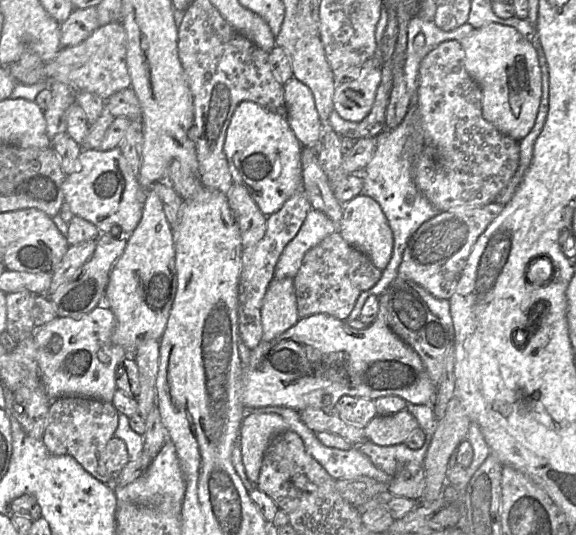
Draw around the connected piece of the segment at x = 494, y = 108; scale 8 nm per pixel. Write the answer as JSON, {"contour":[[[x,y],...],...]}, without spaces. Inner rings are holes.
{"contour":[[[498,23],[476,28],[458,42],[464,50],[465,68],[480,87],[483,117],[501,133],[519,142],[533,128],[541,100],[541,70],[536,49],[516,29]]]}

